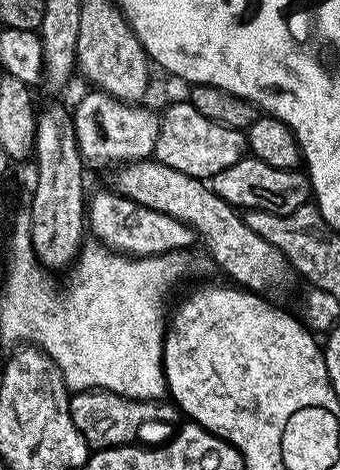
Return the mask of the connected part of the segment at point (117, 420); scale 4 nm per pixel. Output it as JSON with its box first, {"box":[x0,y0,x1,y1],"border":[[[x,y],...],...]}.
{"box":[69,391,183,449],"border":[[[78,391],[69,396],[69,412],[71,421],[75,421],[75,429],[84,437],[93,449],[107,447],[124,447],[132,444],[140,433],[141,427],[148,423],[182,422],[183,416],[176,406],[169,401],[155,399],[129,399],[126,395],[117,395],[113,391]]]}

